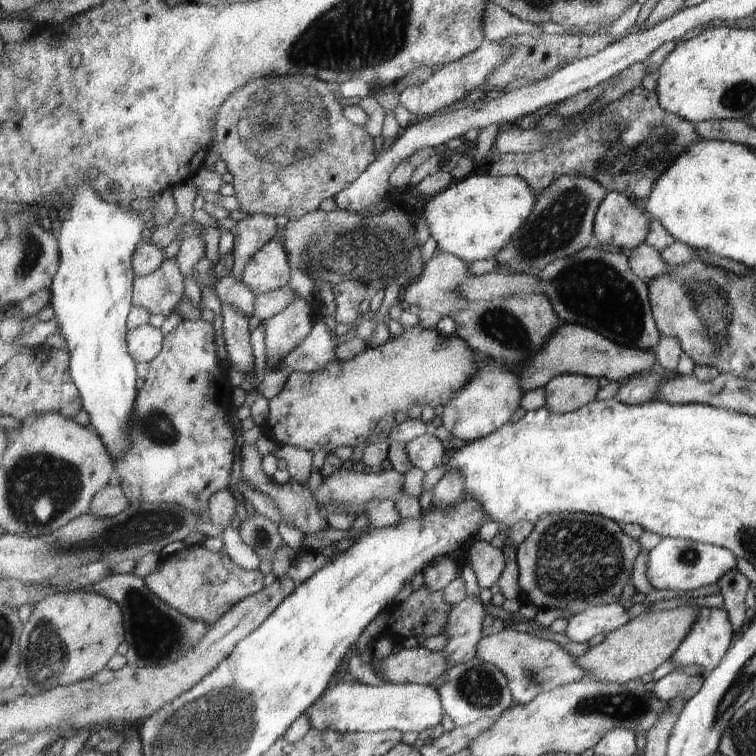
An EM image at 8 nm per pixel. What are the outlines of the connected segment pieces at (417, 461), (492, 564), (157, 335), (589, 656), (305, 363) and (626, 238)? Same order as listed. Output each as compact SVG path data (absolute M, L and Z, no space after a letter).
M425 434L421 438L408 442L405 450L407 450L407 456L413 462L413 466L427 472L444 463L447 446L439 440L439 437Z
M475 539L468 556L471 568L476 572L479 584L486 593L486 590L497 582L503 570L503 553L500 548L493 547L493 542Z
M143 325L128 331L128 348L136 362L155 360L164 347L164 337L158 328Z
M679 605L670 610L643 611L617 630L607 633L599 644L589 646L581 656L575 656L575 664L595 682L623 684L639 679L643 674L653 672L675 652L697 618L697 610L695 606Z
M318 322L314 325L311 334L305 338L305 342L303 344L299 344L291 354L285 356L285 358L281 358L281 364L279 364L278 368L275 370L287 370L287 368L291 368L291 372L304 372L304 373L313 373L319 372L319 370L325 370L327 368L327 364L329 362L335 362L337 360L337 348L335 346L335 342L333 342L332 332L327 327L327 324L323 322Z
M606 191L592 222L593 242L629 252L644 242L651 218L626 194Z

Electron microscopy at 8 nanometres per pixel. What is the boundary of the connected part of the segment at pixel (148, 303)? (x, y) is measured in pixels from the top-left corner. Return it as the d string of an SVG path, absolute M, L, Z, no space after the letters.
M165 260L155 272L136 276L134 283L135 305L145 307L151 314L171 316L185 296L185 284L179 262Z

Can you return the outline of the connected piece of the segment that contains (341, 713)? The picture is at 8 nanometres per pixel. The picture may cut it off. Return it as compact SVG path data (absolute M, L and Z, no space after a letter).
M345 678L344 682L331 686L305 716L311 728L334 730L342 733L376 733L397 730L399 732L425 732L444 724L446 712L442 705L440 692L433 685L419 683L383 683L368 685L356 679Z

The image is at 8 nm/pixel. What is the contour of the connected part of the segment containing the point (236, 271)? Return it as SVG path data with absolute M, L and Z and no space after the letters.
M269 214L247 215L245 220L236 222L232 230L235 235L235 248L233 252L234 264L230 273L237 282L243 283L243 272L247 264L265 244L277 236L277 220Z

